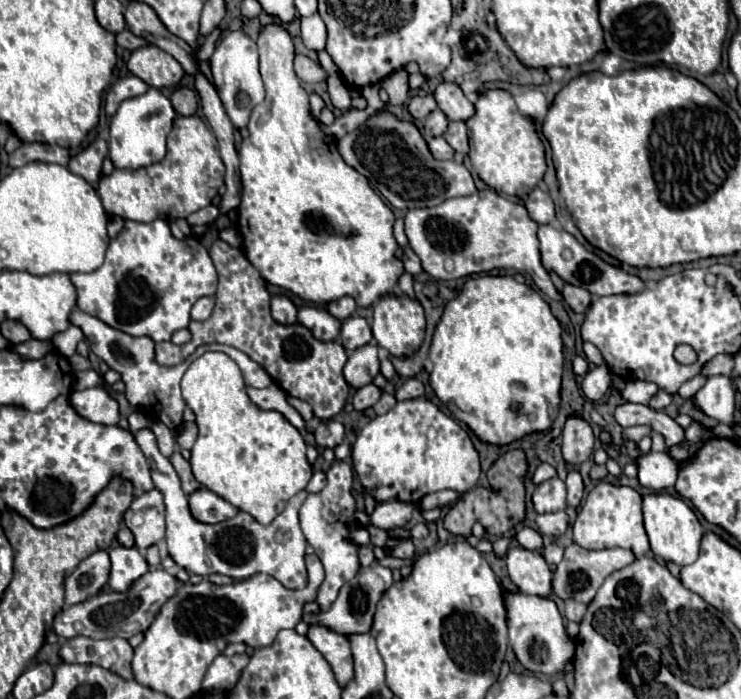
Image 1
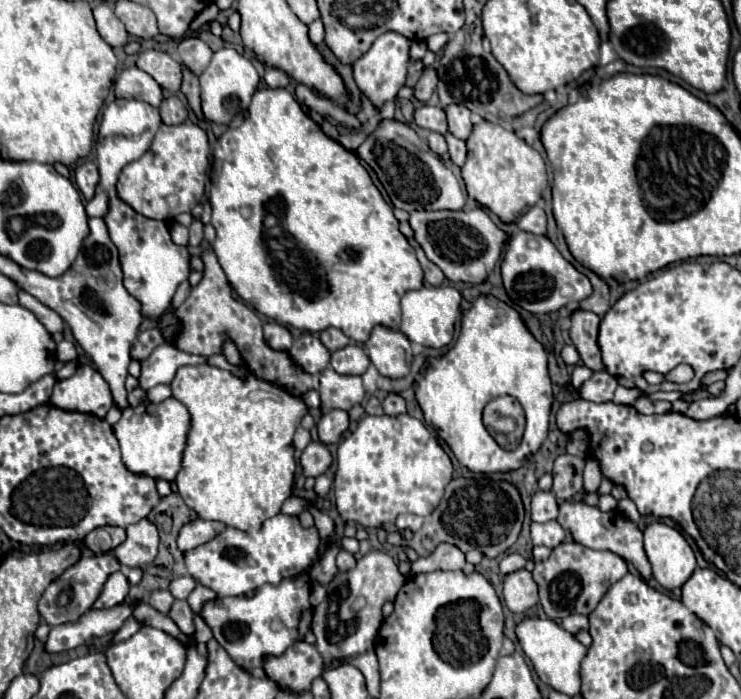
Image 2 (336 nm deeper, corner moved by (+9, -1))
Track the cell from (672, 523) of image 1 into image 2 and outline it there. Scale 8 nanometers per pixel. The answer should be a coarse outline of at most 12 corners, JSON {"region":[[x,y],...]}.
{"region":[[664,522],[646,526],[652,576],[680,588],[696,568],[686,538]]}

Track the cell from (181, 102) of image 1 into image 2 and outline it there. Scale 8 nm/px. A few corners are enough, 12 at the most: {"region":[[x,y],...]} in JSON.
{"region":[[178,96],[160,104],[164,124],[182,124],[188,110]]}

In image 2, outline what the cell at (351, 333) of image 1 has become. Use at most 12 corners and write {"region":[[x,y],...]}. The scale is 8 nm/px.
{"region":[[348,344],[332,352],[340,374],[364,374],[370,358],[362,346]]}

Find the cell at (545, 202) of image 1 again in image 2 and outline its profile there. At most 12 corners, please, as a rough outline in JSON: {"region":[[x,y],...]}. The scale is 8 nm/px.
{"region":[[528,208],[518,228],[532,234],[546,234],[546,212]]}

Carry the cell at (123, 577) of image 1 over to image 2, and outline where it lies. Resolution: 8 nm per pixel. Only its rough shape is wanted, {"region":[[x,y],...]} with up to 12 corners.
{"region":[[122,570],[110,574],[94,608],[112,608],[128,596]]}

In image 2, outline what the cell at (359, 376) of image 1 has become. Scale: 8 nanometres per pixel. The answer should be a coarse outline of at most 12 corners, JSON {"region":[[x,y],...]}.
{"region":[[320,372],[322,412],[364,400],[362,376]]}

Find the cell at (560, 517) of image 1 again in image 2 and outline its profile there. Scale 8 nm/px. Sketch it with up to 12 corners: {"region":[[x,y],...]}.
{"region":[[556,520],[532,522],[532,542],[556,548],[564,530]]}

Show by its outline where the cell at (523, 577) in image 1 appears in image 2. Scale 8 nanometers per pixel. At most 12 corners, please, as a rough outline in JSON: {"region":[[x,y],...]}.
{"region":[[528,570],[504,576],[504,602],[512,612],[538,604]]}

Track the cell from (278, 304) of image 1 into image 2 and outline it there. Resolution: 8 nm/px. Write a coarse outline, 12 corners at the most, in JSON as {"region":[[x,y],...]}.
{"region":[[278,322],[264,324],[264,338],[276,350],[292,346],[292,334]]}

